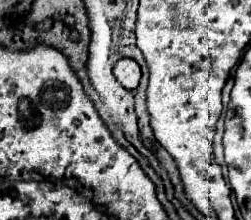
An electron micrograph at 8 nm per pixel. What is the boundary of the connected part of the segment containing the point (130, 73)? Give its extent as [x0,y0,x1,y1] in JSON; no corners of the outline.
[113,57,141,89]

